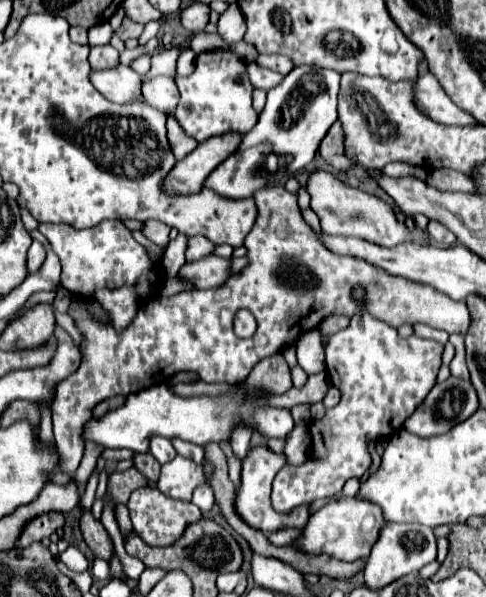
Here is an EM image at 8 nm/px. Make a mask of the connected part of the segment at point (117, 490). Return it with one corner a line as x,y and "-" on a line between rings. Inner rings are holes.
135,467
127,469
127,471
115,471
109,475
109,483
107,483
107,495
103,501
111,501
113,509
117,505
125,505
129,501
129,495
135,489
147,487
149,481
145,481
145,477
141,477
141,473
137,473

